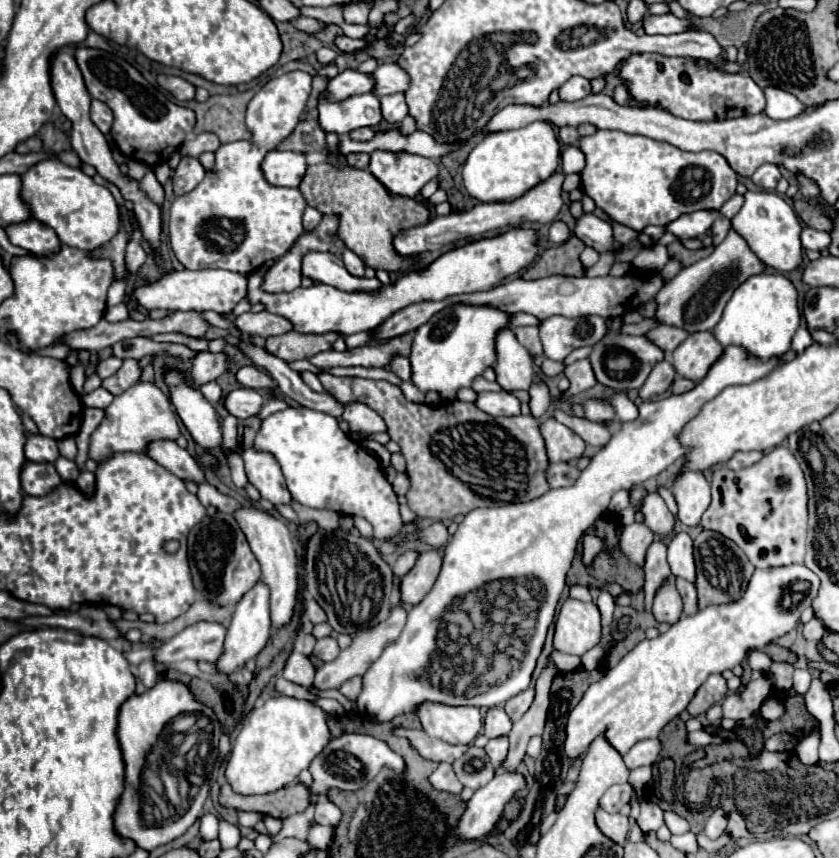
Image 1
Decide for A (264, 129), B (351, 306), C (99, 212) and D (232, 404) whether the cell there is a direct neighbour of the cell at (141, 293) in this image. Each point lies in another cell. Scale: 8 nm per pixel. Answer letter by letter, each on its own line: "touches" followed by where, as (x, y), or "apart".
A: touches (217, 268)
B: touches (247, 286)
C: apart
D: apart

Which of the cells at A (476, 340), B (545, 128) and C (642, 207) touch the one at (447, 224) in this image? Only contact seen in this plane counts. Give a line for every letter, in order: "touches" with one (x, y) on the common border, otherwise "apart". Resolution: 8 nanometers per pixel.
A: apart
B: touches (521, 196)
C: touches (584, 157)

